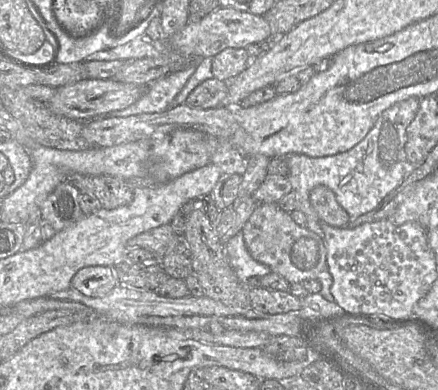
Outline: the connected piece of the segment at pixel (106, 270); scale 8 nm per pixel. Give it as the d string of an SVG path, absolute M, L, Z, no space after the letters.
M110 266L84 267L71 280L73 288L90 297L104 296L118 284L115 268Z

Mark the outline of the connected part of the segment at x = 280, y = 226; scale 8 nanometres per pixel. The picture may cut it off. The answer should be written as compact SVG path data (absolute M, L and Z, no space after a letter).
M260 203L254 208L250 218L243 226L241 233L251 257L270 267L271 271L285 278L290 284L317 279L321 272L328 269L327 249L325 241L318 234L307 227L299 226L294 222L291 214L282 210L278 203Z

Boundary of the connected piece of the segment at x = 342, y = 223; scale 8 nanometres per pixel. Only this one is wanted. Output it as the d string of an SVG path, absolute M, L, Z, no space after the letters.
M317 186L310 192L310 202L320 220L332 227L343 228L350 222L348 213L338 203L334 192Z

